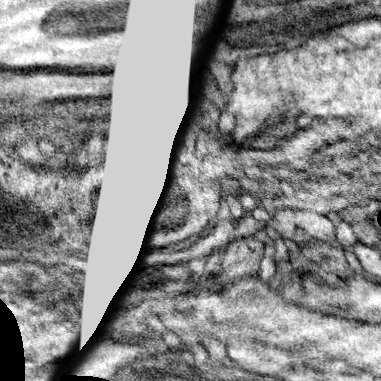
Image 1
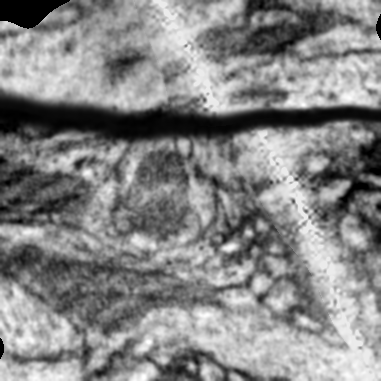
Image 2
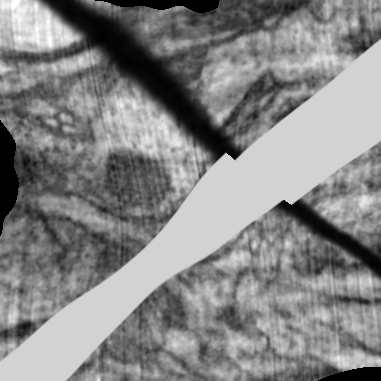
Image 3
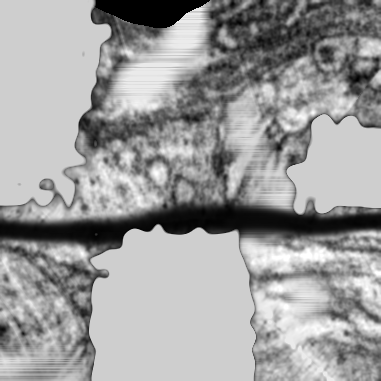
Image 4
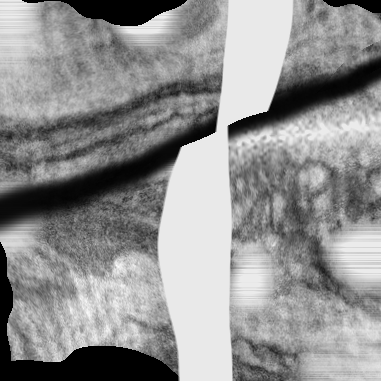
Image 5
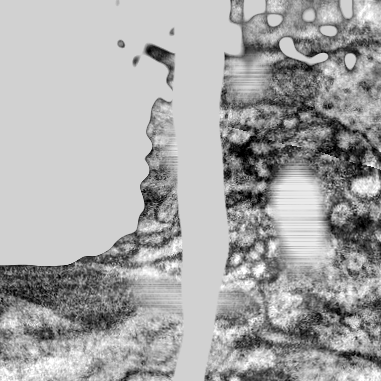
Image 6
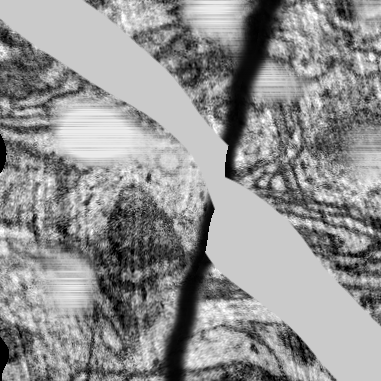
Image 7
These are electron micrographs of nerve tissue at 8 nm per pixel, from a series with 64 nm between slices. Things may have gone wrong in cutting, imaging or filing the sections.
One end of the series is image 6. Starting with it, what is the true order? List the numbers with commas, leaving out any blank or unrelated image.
6, 5, 2, 1, 3, 4, 7

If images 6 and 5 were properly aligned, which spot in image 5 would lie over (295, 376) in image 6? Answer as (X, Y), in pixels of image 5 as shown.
(302, 356)

